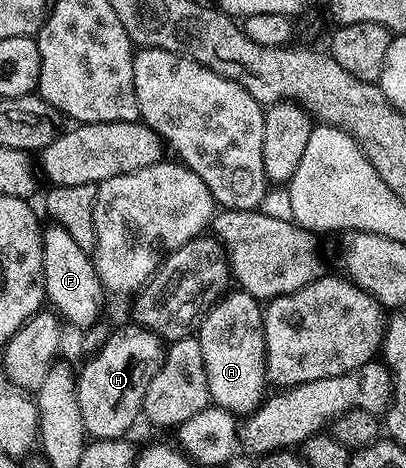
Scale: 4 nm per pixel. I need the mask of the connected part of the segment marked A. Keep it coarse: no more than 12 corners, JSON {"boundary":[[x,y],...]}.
{"boundary":[[234,289],[196,328],[211,404],[268,395],[264,307]]}

